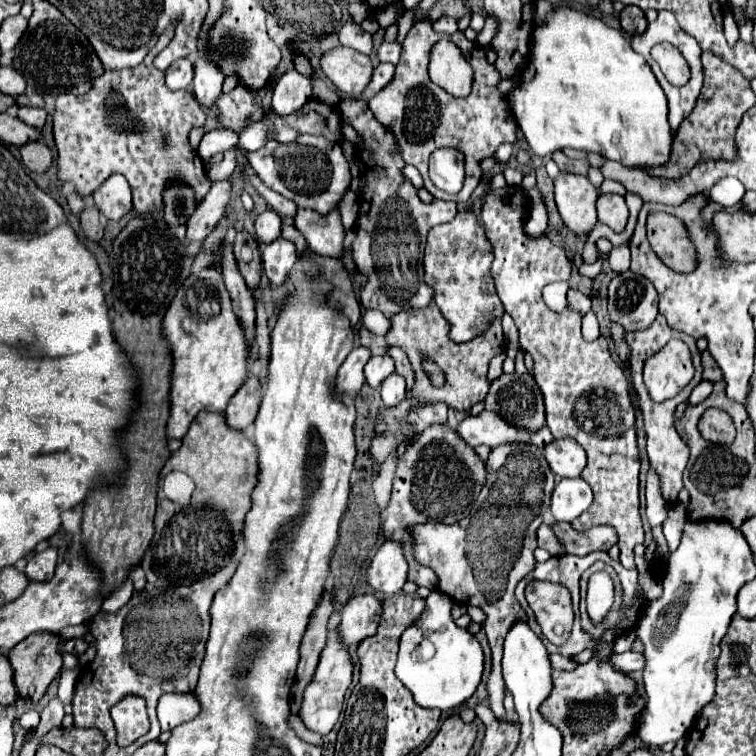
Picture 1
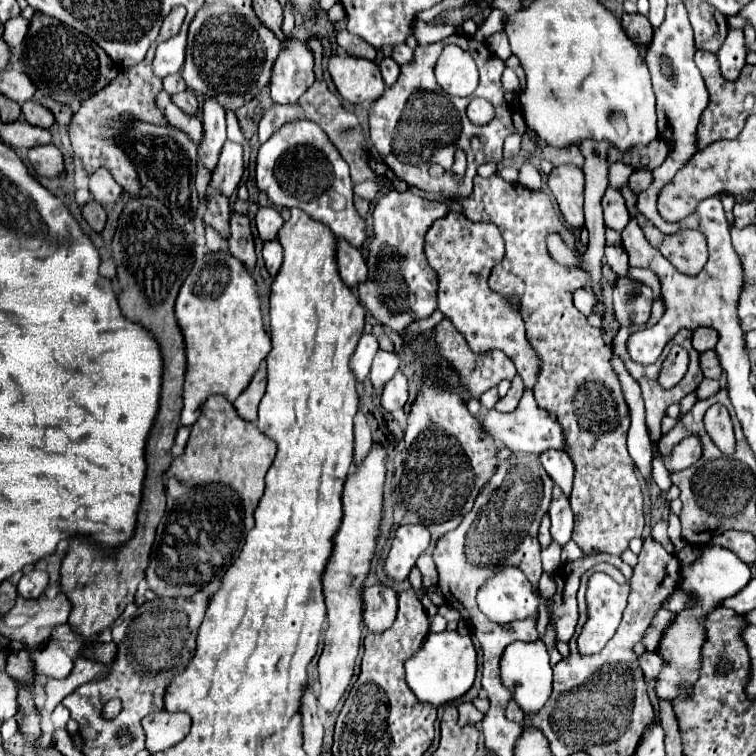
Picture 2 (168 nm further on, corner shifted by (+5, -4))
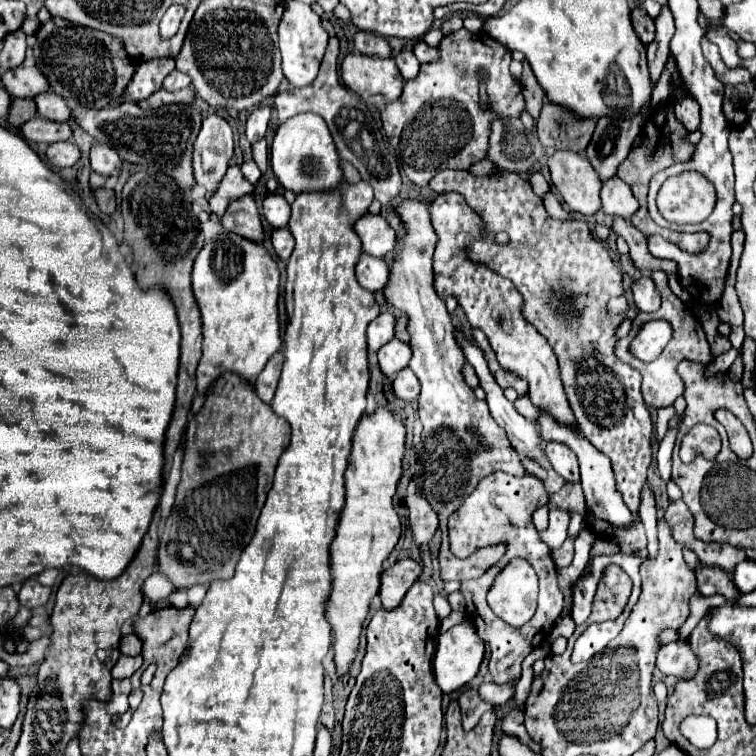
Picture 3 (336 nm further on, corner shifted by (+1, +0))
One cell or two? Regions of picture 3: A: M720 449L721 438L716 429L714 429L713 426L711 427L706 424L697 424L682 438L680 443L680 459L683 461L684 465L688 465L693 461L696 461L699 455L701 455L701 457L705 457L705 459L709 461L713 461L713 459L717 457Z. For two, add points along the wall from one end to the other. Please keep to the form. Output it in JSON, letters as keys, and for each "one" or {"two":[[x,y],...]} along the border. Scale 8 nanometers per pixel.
{"A":"one"}

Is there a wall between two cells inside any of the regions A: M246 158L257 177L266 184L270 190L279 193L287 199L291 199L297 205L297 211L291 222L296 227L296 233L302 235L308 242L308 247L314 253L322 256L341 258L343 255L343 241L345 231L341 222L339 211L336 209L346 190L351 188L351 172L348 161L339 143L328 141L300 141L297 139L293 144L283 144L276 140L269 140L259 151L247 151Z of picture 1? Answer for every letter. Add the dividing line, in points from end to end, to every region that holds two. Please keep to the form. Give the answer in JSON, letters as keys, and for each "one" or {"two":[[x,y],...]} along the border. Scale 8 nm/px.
{"A":{"two":[[297,207],[301,206],[312,209],[321,214],[326,214],[331,209],[335,209]]}}

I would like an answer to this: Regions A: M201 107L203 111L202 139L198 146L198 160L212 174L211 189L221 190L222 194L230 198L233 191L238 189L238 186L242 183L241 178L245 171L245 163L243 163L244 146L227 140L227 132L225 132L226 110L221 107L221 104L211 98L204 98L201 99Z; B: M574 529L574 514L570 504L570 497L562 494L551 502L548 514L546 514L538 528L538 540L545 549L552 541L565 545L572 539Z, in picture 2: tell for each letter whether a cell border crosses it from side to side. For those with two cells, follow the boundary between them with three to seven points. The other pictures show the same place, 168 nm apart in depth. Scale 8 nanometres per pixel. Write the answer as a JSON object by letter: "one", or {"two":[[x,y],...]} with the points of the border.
{"A":{"two":[[226,139],[221,147],[212,173]]},"B":{"two":[[548,513],[549,533],[554,540]]}}

